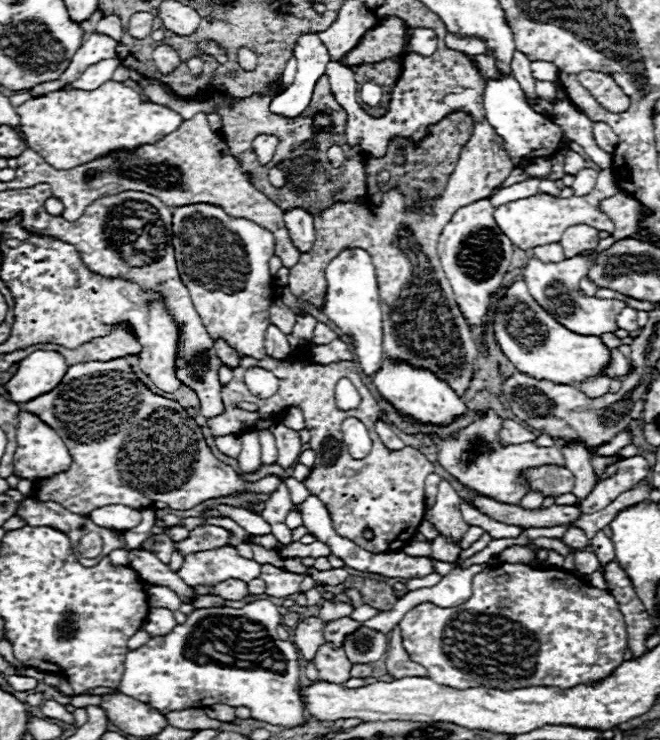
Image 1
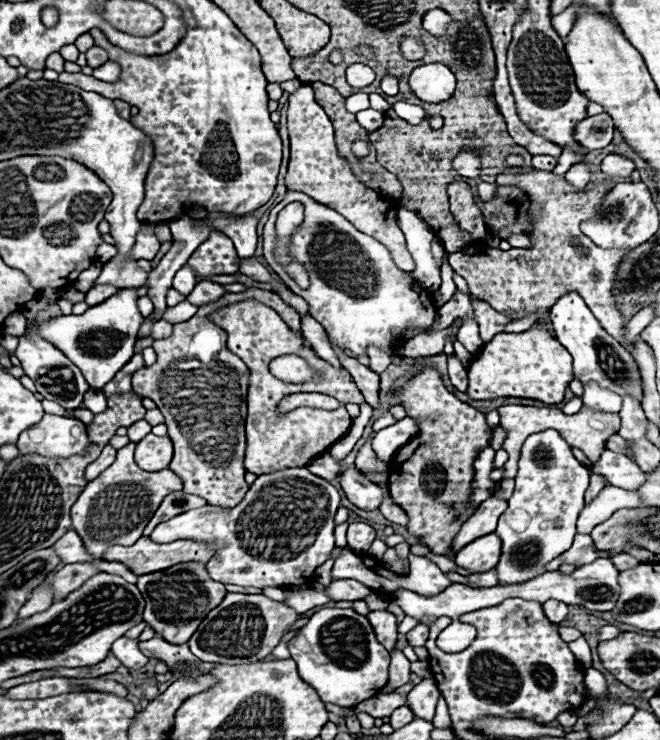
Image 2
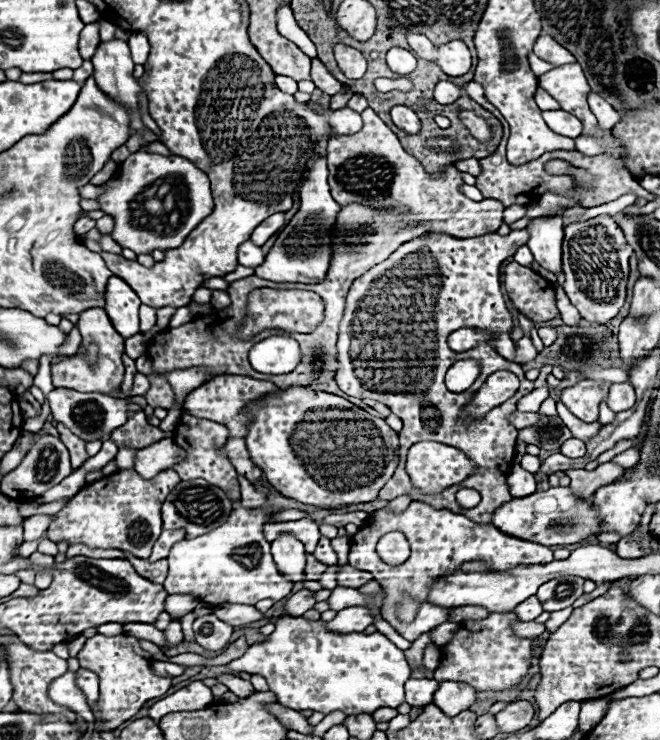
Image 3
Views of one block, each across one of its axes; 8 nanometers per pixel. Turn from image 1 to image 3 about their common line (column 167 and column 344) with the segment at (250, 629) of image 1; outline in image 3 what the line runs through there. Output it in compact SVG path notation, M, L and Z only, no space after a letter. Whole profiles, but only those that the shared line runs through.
M282 614L276 622L276 630L260 644L252 644L244 656L228 662L226 666L232 672L248 672L266 678L270 692L274 692L278 704L292 710L314 710L330 714L334 710L342 710L344 714L366 712L372 714L378 708L398 708L404 702L404 682L410 678L410 666L404 658L404 652L396 648L384 634L336 634L322 628L322 620L304 620Z

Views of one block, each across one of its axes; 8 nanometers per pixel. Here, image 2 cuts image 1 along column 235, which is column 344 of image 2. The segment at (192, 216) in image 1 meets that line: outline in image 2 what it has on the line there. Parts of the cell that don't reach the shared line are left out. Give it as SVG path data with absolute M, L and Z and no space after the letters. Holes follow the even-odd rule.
M288 190L284 200L272 208L262 238L264 258L272 270L294 294L302 296L308 302L310 316L326 328L328 336L340 348L346 348L352 354L366 354L366 348L370 344L376 344L380 348L394 348L396 344L400 346L404 344L402 336L408 322L416 322L418 326L430 326L434 322L436 304L432 294L410 272L404 272L394 264L384 244L372 236L358 232L342 214L302 192ZM290 202L304 204L304 220L290 236L288 244L288 256L298 260L308 272L310 286L304 290L290 278L290 274L286 274L274 256L276 216L280 208Z

